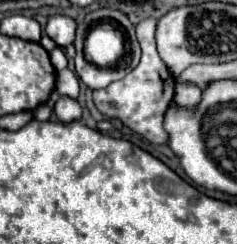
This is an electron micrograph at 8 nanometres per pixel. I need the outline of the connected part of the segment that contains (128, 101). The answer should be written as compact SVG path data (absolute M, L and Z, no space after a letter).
M144 19L136 25L138 43L142 47L142 61L124 79L94 91L94 105L102 115L106 115L108 119L120 119L134 133L140 133L148 141L166 143L168 135L162 127L162 119L164 119L164 111L168 109L174 97L174 77L168 73L166 65L160 61L156 53L154 29L156 29L156 19Z

